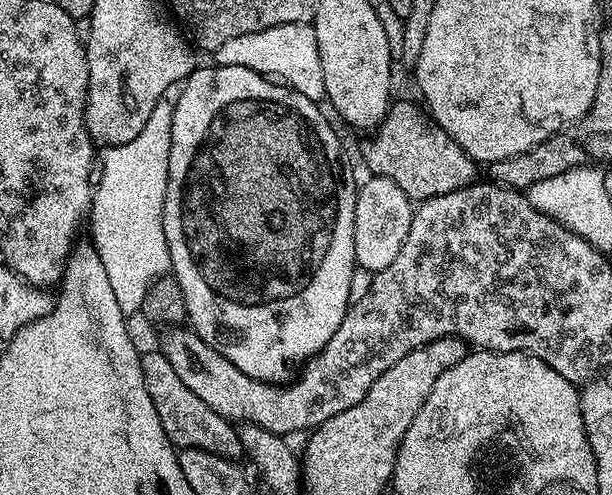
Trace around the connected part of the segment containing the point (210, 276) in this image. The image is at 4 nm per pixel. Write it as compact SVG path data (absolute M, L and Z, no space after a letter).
M241 64L199 65L187 75L180 89L182 95L174 102L172 144L168 152L168 188L162 209L164 236L168 240L173 281L178 284L183 294L189 325L204 341L217 343L218 330L231 330L238 339L235 342L221 343L220 349L225 358L232 360L232 364L236 364L240 372L256 380L285 383L303 363L326 347L328 340L332 340L332 332L340 328L346 311L352 305L350 285L354 282L354 270L356 271L354 221L358 191L356 182L350 179L346 162L342 159L342 142L338 139L337 132L330 127L329 120L322 115L323 107L319 103L308 100L308 96Z

